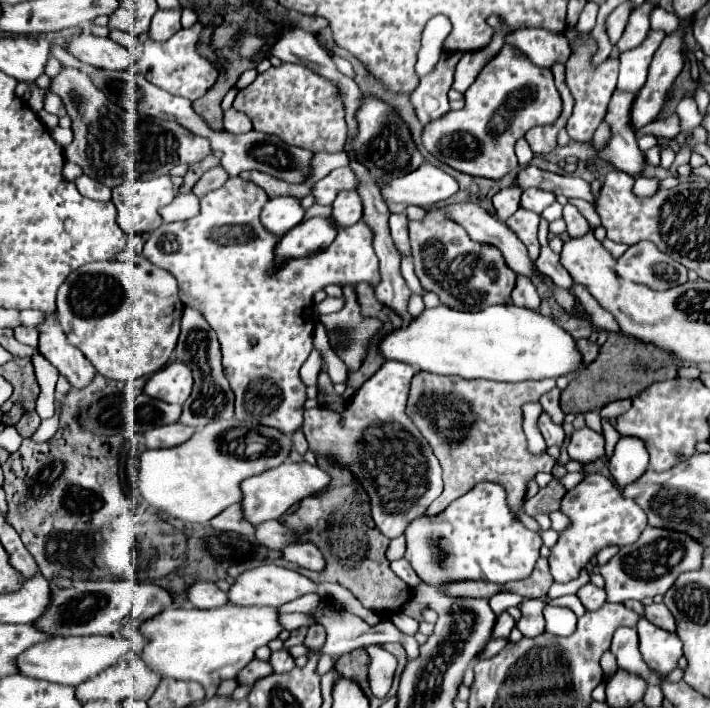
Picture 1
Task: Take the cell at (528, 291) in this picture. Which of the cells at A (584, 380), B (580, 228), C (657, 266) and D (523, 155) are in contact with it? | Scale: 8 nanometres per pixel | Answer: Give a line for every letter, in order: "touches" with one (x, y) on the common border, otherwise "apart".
A: apart
B: apart
C: apart
D: apart

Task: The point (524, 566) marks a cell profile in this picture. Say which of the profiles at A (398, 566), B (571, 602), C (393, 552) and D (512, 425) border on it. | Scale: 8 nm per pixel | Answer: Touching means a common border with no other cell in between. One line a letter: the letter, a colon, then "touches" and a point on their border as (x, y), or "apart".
A: touches (413, 569)
B: apart
C: touches (405, 545)
D: touches (473, 488)

